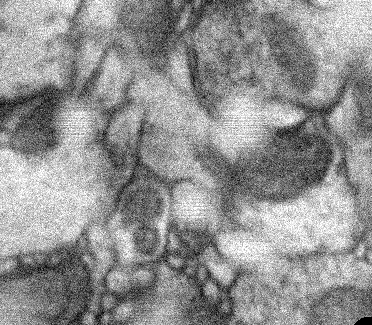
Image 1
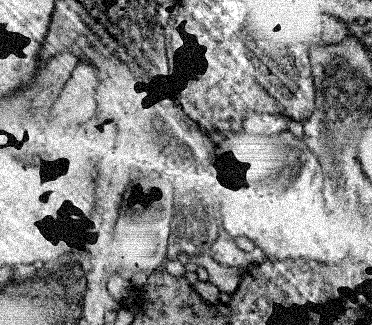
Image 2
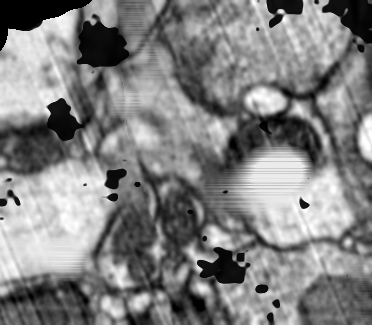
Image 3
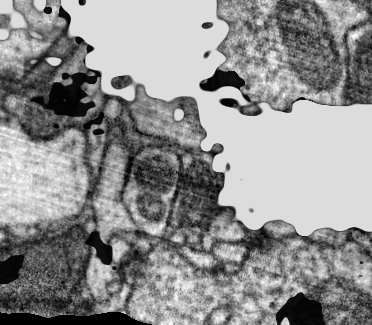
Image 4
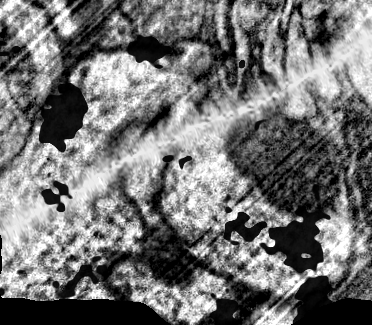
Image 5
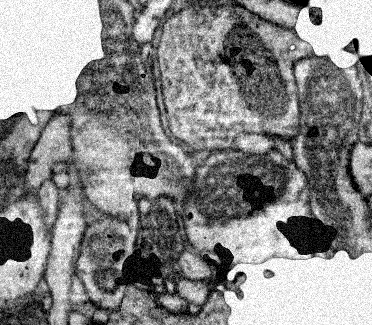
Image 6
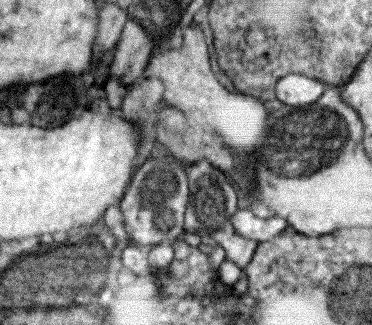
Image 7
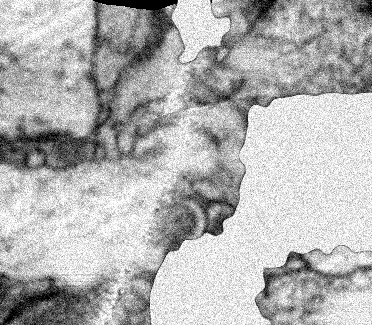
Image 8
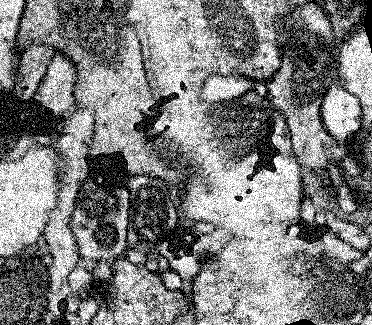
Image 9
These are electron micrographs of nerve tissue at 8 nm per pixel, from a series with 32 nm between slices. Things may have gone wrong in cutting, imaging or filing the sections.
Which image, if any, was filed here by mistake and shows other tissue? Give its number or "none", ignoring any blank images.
5

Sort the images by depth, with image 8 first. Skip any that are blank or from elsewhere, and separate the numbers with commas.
8, 3, 7, 1, 9, 2, 6, 4

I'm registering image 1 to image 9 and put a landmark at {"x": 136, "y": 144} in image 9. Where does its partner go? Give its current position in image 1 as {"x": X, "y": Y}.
{"x": 181, "y": 147}

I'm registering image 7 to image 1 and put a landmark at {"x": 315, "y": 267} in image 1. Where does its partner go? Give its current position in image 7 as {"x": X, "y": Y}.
{"x": 332, "y": 244}

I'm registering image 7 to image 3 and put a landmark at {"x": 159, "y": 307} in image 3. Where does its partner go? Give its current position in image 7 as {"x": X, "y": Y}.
{"x": 182, "y": 262}

